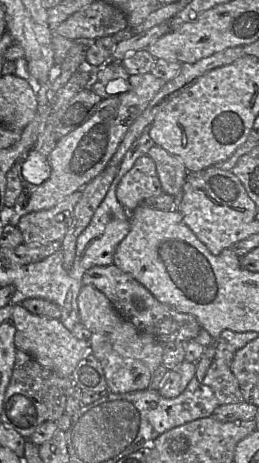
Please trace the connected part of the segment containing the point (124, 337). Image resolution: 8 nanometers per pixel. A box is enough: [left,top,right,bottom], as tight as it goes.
[77,284,163,394]

